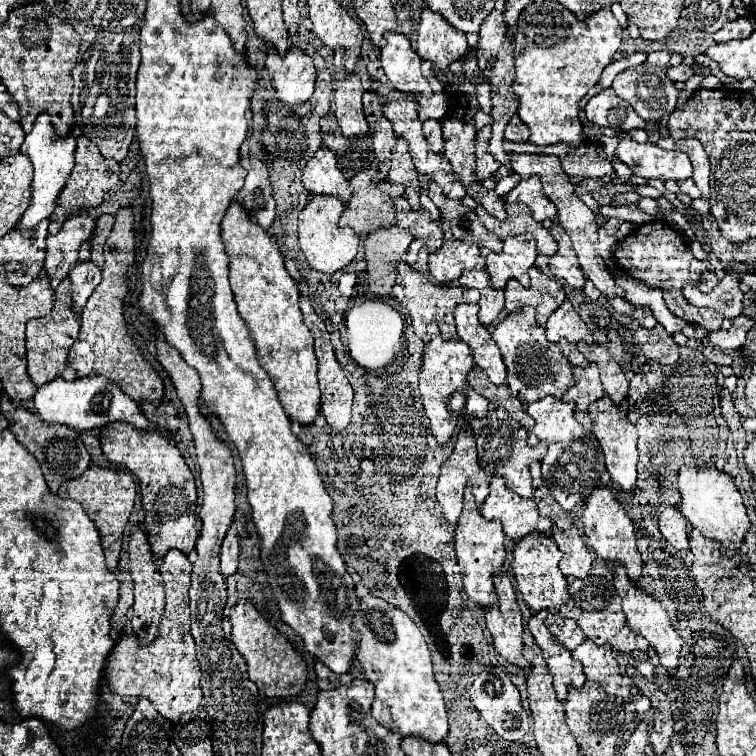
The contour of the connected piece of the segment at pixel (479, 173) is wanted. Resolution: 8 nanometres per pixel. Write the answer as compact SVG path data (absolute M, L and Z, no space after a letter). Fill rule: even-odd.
M479 140L477 142L477 150L475 150L475 156L477 156L477 166L475 166L475 180L485 180L489 176L493 176L497 172L497 168L501 166L487 150L487 142L485 140Z

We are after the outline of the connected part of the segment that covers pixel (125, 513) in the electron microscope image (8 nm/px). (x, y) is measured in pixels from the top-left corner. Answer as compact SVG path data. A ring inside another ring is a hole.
M91 466L87 470L87 474L75 478L75 480L63 482L63 486L59 486L59 496L77 500L83 506L83 510L87 512L87 516L95 522L95 526L101 534L101 544L103 544L107 566L111 572L117 572L117 564L121 558L121 538L123 538L125 524L133 510L135 494L137 494L137 488L135 488L135 480L131 474L115 472L115 470L101 468L101 466Z

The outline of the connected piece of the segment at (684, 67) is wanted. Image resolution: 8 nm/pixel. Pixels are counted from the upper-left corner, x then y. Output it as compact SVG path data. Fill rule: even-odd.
M679 64L679 66L667 66L667 76L673 82L685 82L693 76L693 72L691 72L689 64Z

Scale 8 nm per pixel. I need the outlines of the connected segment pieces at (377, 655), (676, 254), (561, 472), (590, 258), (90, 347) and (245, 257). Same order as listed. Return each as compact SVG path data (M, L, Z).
M367 594L361 598L359 614L353 618L353 626L361 634L355 658L361 662L367 680L375 686L371 716L403 738L419 736L431 744L443 742L449 732L447 712L439 684L433 678L427 642L415 622L399 608Z
M655 220L655 222L639 226L635 232L629 234L629 246L627 246L627 238L617 244L615 258L619 260L619 266L629 276L645 282L647 286L659 286L659 288L663 288L663 296L665 296L667 308L673 310L675 316L683 318L685 322L695 322L695 324L699 324L703 328L709 328L709 330L719 330L721 328L723 316L719 312L713 312L713 310L707 310L707 308L695 308L693 304L689 304L683 298L683 292L681 292L683 286L687 282L697 284L699 282L699 274L705 276L703 282L699 282L701 288L703 288L703 292L709 292L717 284L717 276L707 270L705 262L697 260L691 254L689 244L685 242L685 238L677 230L673 230L669 224L661 224L661 220Z
M545 396L527 406L527 412L533 416L535 426L529 432L529 446L537 446L539 442L547 442L549 450L543 458L543 480L549 486L551 496L559 502L565 512L573 512L581 502L585 502L591 492L601 484L601 476L605 474L603 454L599 450L599 442L595 442L593 434L587 434L583 426L573 416L573 402L561 402L553 396Z
M513 154L511 156L511 168L521 178L531 178L531 176L539 176L541 178L547 198L557 206L557 220L559 220L559 224L571 236L573 250L575 250L575 254L579 258L579 264L581 264L585 276L597 286L597 290L605 298L613 298L613 296L623 298L623 290L615 284L615 278L607 270L605 260L597 254L597 216L575 194L575 186L569 182L569 176L563 174L563 168L561 168L559 158L557 156L545 156L545 154Z
M123 208L115 216L113 232L105 242L105 266L103 280L89 296L81 312L81 330L79 338L69 352L69 366L77 372L79 378L85 376L103 376L117 384L127 396L141 406L141 402L151 402L153 406L161 404L163 382L153 370L153 366L143 360L137 346L133 344L125 320L123 320L123 298L127 294L127 268L135 260L135 234L133 234L133 216L129 208Z
M235 200L223 216L221 238L229 258L229 282L235 294L237 310L251 332L259 364L271 376L287 416L301 426L309 426L321 410L321 392L317 386L313 338L299 310L299 288L289 276L283 256L273 244L271 236L265 230L259 230L259 226L251 224Z

